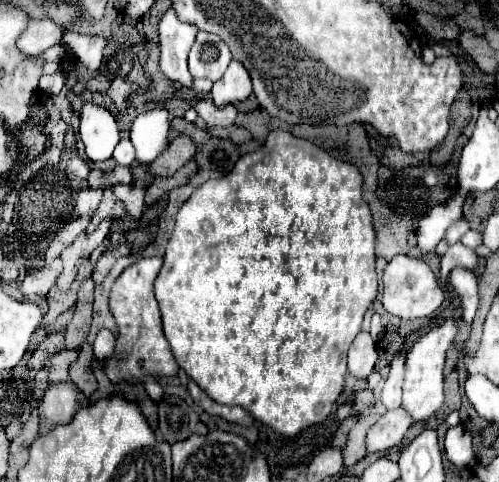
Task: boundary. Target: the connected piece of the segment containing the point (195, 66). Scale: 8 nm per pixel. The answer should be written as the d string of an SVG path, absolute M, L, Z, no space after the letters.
M199 31L195 45L189 51L189 71L193 77L219 81L231 63L231 51L217 35Z

